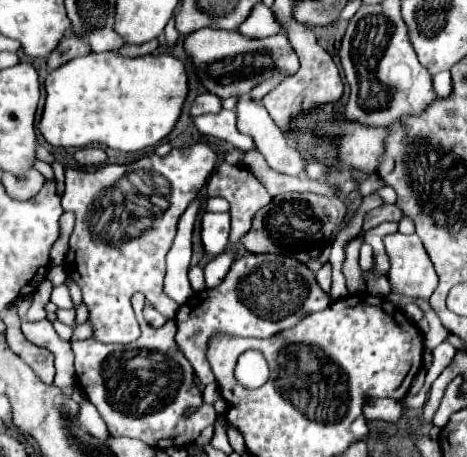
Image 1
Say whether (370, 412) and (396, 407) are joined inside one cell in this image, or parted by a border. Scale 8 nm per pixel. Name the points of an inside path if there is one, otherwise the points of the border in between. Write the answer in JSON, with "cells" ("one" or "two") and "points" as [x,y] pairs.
{"cells":"one","points":[[383,411]]}

